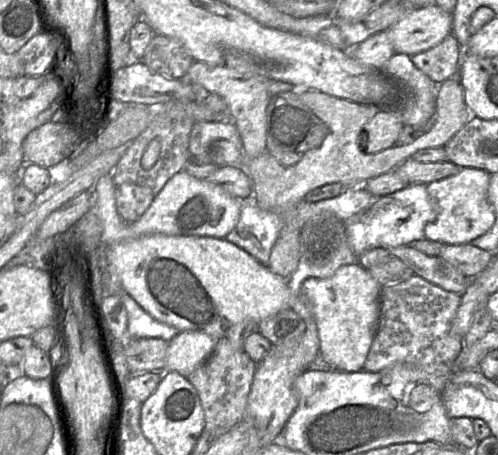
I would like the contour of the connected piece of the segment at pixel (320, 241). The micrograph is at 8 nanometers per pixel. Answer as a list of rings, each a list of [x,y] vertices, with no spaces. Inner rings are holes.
[[[330,213],[310,219],[300,230],[300,257],[296,270],[288,278],[293,294],[298,294],[302,284],[310,278],[325,279],[339,267],[358,262],[358,256],[350,248],[343,222]]]

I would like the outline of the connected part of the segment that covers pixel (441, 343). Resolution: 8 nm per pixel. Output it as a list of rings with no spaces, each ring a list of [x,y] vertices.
[[[413,275],[409,279],[380,287],[380,312],[378,329],[361,371],[374,373],[399,363],[417,367],[437,363],[451,363],[462,350],[461,338],[451,335],[449,330],[460,304],[460,295],[444,290],[423,278]]]

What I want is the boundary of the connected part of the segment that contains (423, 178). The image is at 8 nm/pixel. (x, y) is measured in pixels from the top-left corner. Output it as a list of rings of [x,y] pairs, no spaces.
[[[407,159],[393,170],[407,185],[427,185],[455,174],[460,167],[448,161],[423,163]]]

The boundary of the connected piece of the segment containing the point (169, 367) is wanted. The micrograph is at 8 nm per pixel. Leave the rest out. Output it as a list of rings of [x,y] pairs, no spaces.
[[[200,331],[179,332],[169,341],[166,366],[160,374],[178,372],[188,378],[212,355],[218,340]]]

